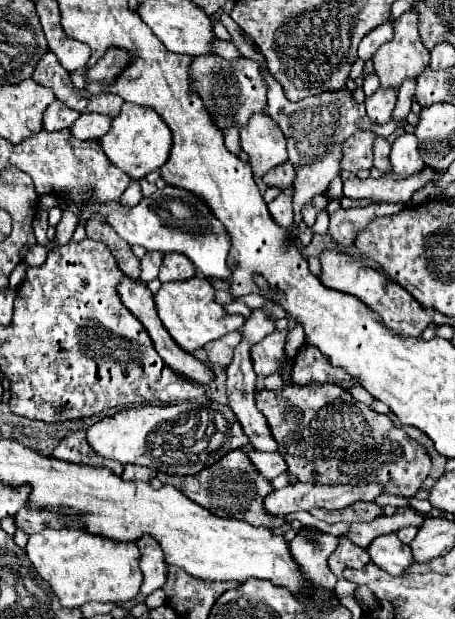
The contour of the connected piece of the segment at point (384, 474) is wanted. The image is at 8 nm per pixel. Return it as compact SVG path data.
M289 383L277 391L257 391L255 401L267 419L281 457L289 465L289 473L301 483L363 485L379 481L391 495L413 497L429 475L431 459L427 451L395 427L387 415L371 411L339 385Z

